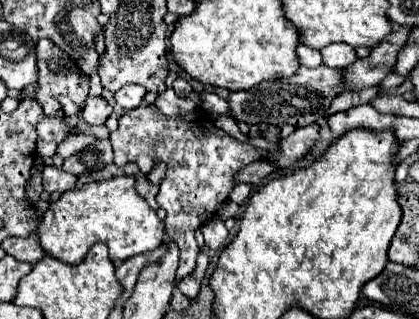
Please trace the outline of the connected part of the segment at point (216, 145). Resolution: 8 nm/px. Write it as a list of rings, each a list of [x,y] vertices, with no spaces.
[[[142,104],[128,114],[120,116],[120,126],[110,134],[114,146],[114,164],[124,166],[126,162],[146,162],[144,154],[150,154],[150,162],[154,156],[166,162],[166,178],[160,182],[160,192],[156,194],[156,202],[166,210],[164,228],[166,234],[180,248],[180,266],[178,280],[188,276],[196,266],[196,256],[200,252],[194,232],[200,228],[212,210],[218,210],[230,196],[236,186],[236,174],[246,168],[252,160],[260,160],[264,156],[260,148],[252,144],[242,144],[228,136],[222,128],[218,128],[210,114],[204,108],[196,108],[184,116],[164,116],[156,106]]]

